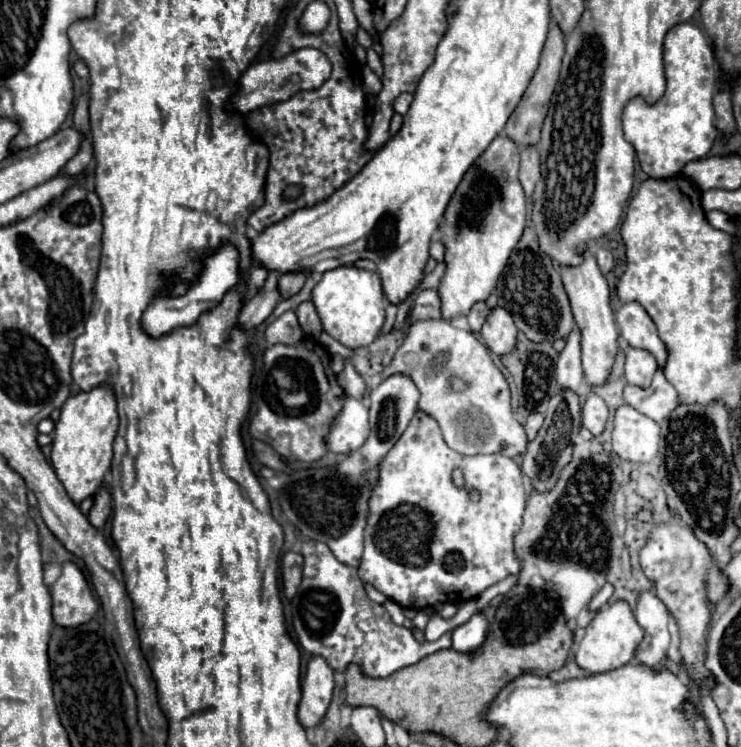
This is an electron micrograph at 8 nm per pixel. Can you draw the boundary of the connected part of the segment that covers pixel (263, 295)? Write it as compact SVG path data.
M271 271L269 277L267 277L267 281L265 281L265 285L257 291L257 295L251 297L243 305L241 315L239 315L239 327L253 329L253 327L257 327L259 323L263 323L271 315L271 311L275 309L275 305L281 299L277 281L279 281L279 273Z

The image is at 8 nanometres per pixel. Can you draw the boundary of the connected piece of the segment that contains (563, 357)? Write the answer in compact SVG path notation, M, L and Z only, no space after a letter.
M573 329L565 337L565 349L561 351L557 363L557 385L573 389L577 393L583 391L583 369L581 369L581 331Z

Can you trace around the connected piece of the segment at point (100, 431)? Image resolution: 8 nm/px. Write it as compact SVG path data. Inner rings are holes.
M103 385L103 389L93 389L91 393L77 393L61 407L61 419L57 421L51 449L51 463L55 475L75 505L81 505L81 501L95 493L103 483L103 477L109 471L113 459L113 439L117 425L119 417L115 395L111 389L107 389L107 385Z

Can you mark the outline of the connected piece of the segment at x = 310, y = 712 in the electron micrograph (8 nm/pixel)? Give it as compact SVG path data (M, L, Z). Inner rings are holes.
M313 657L307 665L307 675L301 683L303 697L299 701L297 717L303 727L313 729L323 721L333 697L333 687L335 681L331 667L323 661L323 657Z

